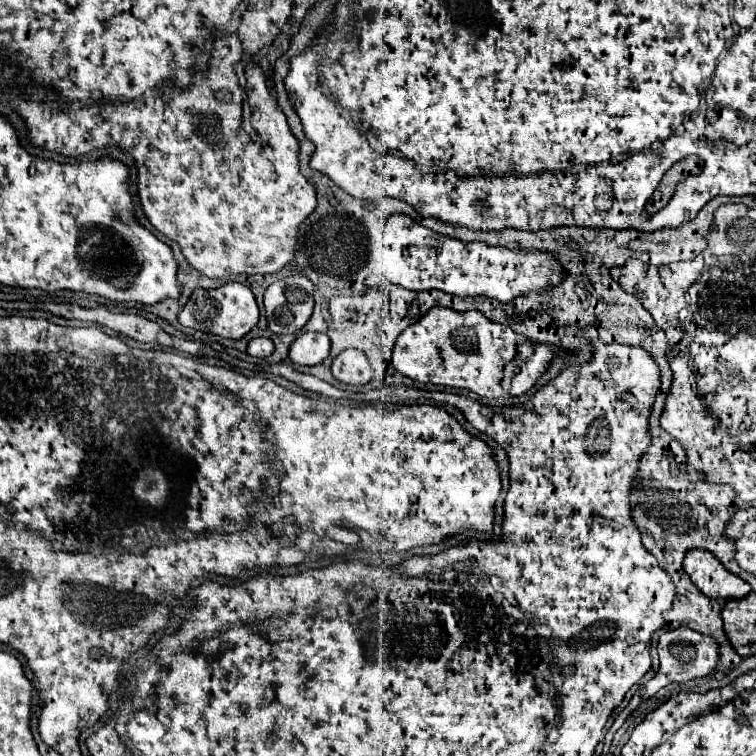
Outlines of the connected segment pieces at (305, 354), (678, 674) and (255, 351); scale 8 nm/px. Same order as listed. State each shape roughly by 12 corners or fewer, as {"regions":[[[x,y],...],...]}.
{"regions":[[[301,333],[289,359],[319,365],[329,355],[325,333]],[[689,627],[659,637],[661,667],[687,683],[719,663],[719,643]],[[257,337],[247,345],[251,357],[269,357],[275,345],[267,337]]]}

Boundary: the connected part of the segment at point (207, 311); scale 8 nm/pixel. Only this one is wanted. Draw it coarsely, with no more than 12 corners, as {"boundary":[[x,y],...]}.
{"boundary":[[229,281],[195,289],[179,323],[223,339],[259,321],[251,289]]}

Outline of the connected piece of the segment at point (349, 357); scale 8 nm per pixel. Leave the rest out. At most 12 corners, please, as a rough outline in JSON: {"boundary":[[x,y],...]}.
{"boundary":[[359,349],[333,359],[333,377],[365,385],[373,377],[369,359]]}

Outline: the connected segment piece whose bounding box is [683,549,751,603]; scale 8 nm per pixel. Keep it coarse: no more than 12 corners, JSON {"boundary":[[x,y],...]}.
{"boundary":[[689,551],[683,569],[699,591],[725,603],[751,593],[709,551]]}

